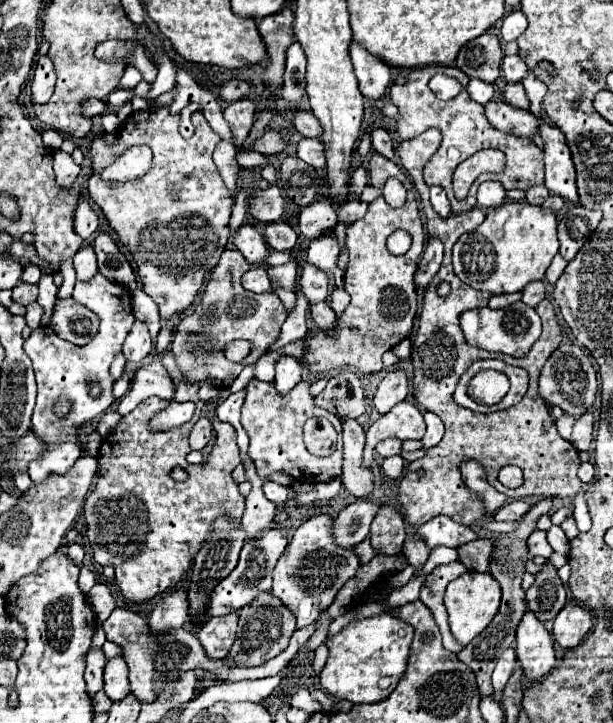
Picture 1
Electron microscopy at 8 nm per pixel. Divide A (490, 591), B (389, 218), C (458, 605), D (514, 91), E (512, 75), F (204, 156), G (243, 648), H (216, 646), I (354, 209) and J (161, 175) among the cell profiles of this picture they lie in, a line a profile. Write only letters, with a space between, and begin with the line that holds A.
A C
B
D
E
F J
G
H
I

